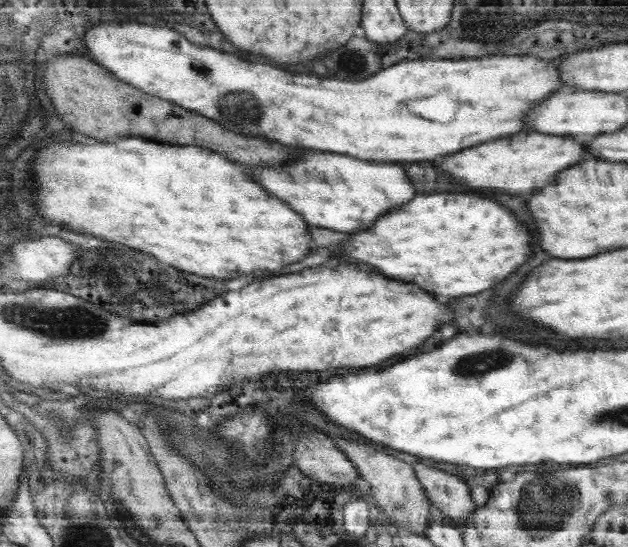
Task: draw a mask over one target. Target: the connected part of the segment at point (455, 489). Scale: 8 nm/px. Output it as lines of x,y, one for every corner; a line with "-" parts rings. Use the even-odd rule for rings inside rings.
417,462
412,466
432,506
460,529
466,526
468,515
476,508
471,498
471,487
463,479
433,466

